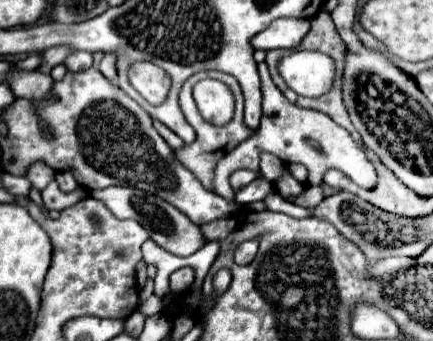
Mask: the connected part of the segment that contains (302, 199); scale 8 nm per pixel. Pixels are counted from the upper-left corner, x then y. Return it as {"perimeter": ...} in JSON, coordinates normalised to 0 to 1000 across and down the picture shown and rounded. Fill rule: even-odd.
{"perimeter":[[[709,543],[691,572],[681,578],[663,578],[667,595],[681,595],[691,607],[704,607],[704,613],[727,613],[746,584],[746,554],[741,548],[723,548],[723,543]]]}

